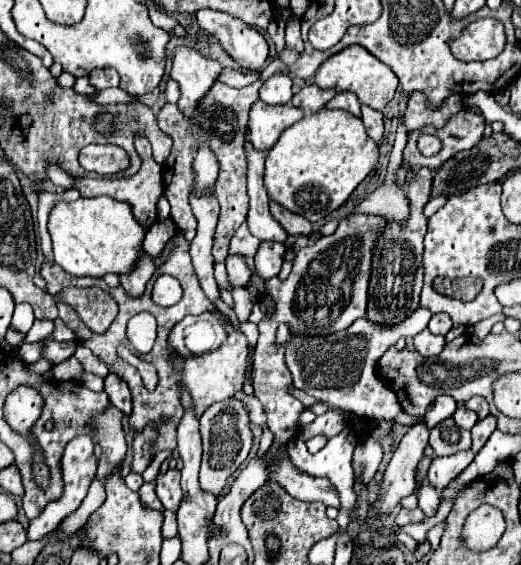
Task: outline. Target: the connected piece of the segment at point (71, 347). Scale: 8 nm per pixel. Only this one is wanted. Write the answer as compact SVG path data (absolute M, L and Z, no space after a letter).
M46 337L42 339L44 343L44 359L48 359L52 365L68 359L74 351L76 351L76 343L70 341L70 343L58 343L54 337Z

